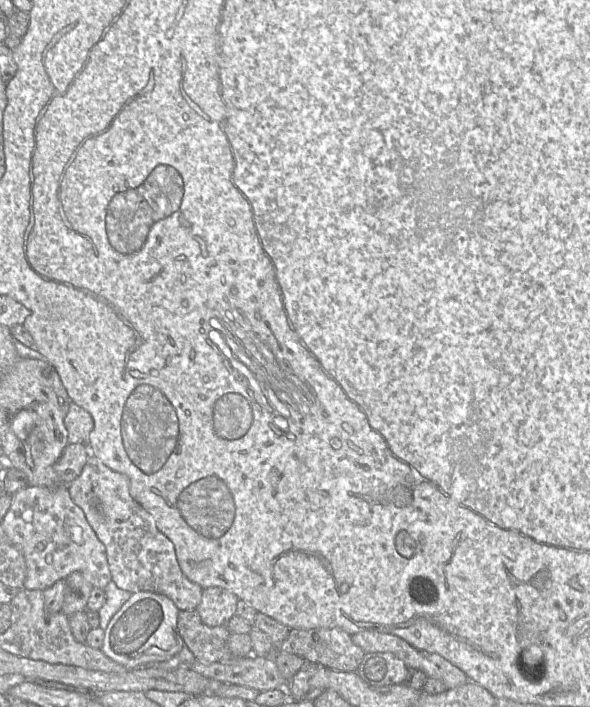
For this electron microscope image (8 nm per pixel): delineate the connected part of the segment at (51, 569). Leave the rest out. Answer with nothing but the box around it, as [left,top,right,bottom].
[2,484,112,591]

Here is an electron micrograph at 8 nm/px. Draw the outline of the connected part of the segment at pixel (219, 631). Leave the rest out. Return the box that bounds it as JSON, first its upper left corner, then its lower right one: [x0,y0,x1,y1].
[177,609,235,663]

